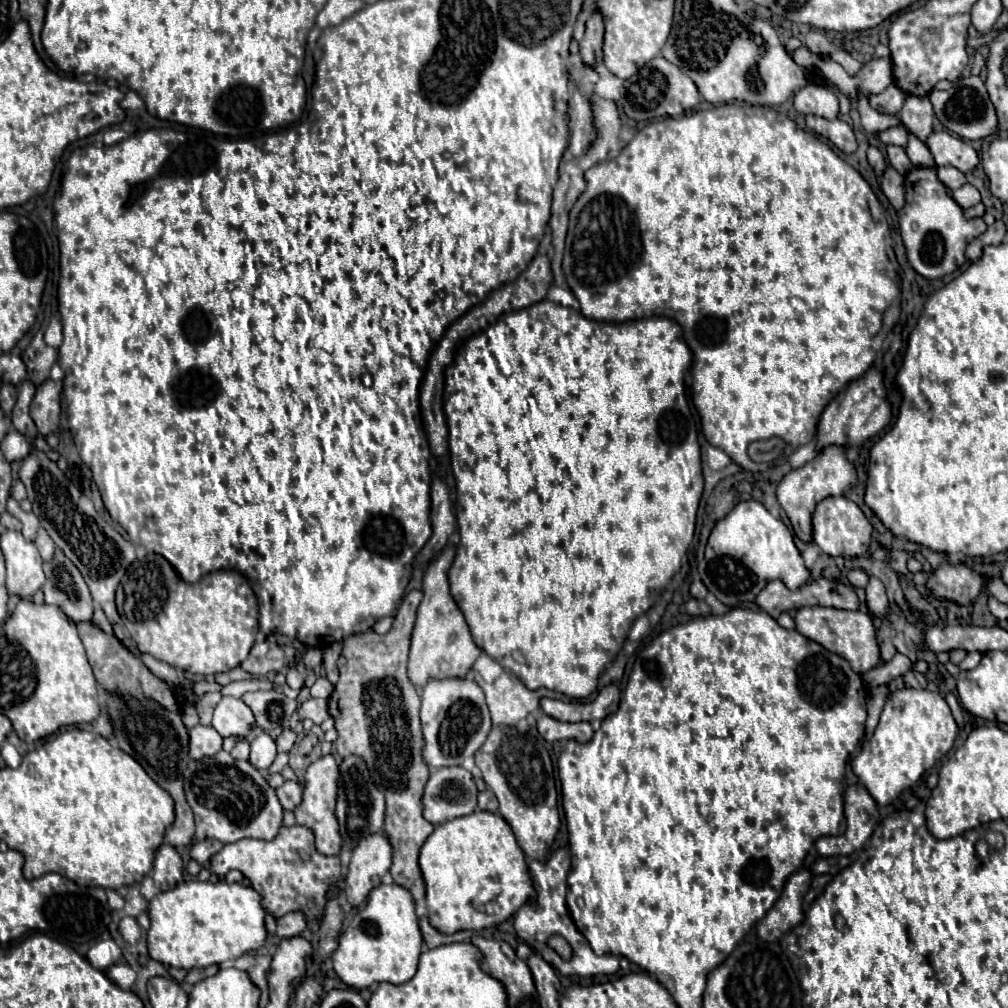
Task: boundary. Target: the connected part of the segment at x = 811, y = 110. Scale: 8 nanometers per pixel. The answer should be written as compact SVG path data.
M808 84L796 92L794 106L800 114L814 114L826 120L838 118L838 98L836 94L820 84Z

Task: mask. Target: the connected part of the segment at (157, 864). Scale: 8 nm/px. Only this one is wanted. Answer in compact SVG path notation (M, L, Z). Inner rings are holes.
M164 842L156 852L152 880L160 890L170 890L176 886L176 880L172 874L182 874L182 870L184 870L184 864L178 850L172 844Z

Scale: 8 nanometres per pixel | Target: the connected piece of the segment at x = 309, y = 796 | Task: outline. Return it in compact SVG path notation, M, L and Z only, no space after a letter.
M332 754L318 758L316 762L312 762L304 774L304 790L302 790L302 802L300 806L296 806L294 816L296 816L296 824L308 826L314 836L316 836L316 848L318 852L332 856L332 854L340 854L344 840L340 838L340 828L338 828L338 820L334 816L334 806L336 806L336 796L338 796L338 780L340 780L340 770L338 764L334 760Z

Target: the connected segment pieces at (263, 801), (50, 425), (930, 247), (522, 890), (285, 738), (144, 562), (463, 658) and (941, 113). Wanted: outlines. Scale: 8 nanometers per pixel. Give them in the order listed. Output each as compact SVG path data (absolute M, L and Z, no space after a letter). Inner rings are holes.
M224 750L212 758L190 760L184 772L184 790L194 812L196 840L214 838L222 844L232 844L242 838L272 840L282 826L284 810L276 798L276 790L268 786L266 778L248 760L234 760Z
M44 380L36 388L36 396L30 406L30 414L34 424L38 426L38 432L42 436L48 436L50 432L58 430L58 418L60 418L60 392L62 382Z
M912 168L904 176L906 202L902 210L898 210L900 234L910 266L928 280L942 278L958 270L966 262L966 244L986 232L984 220L966 220L962 208L952 200L946 190L948 188L938 180L936 168Z
M476 810L464 818L454 818L436 826L420 850L420 870L426 884L428 920L440 934L460 930L482 930L510 918L520 906L536 898L534 882L512 828L500 814Z
M284 728L284 732L276 738L276 744L278 744L278 752L288 752L290 748L292 748L292 744L294 744L294 740L296 740L296 732L292 730L292 728Z
M146 554L144 558L138 558L136 562L132 562L132 566L128 566L116 590L116 606L126 630L130 632L140 652L168 662L174 668L202 676L236 668L248 656L258 634L258 600L242 574L218 570L206 574L196 584L188 584L160 554Z
M448 544L440 552L440 556L430 562L422 580L424 598L418 606L418 618L412 632L412 648L410 648L410 662L408 662L410 680L418 688L422 688L428 682L428 678L450 678L450 676L464 678L470 672L478 654L482 652L474 644L470 628L448 590L448 568L452 566L454 550L456 546Z
M966 76L954 82L954 86L946 92L940 90L932 90L932 94L928 96L932 106L934 106L934 114L936 118L954 134L958 134L964 140L984 140L988 136L998 134L998 118L996 118L996 110L988 98L986 86L982 82L980 76Z

